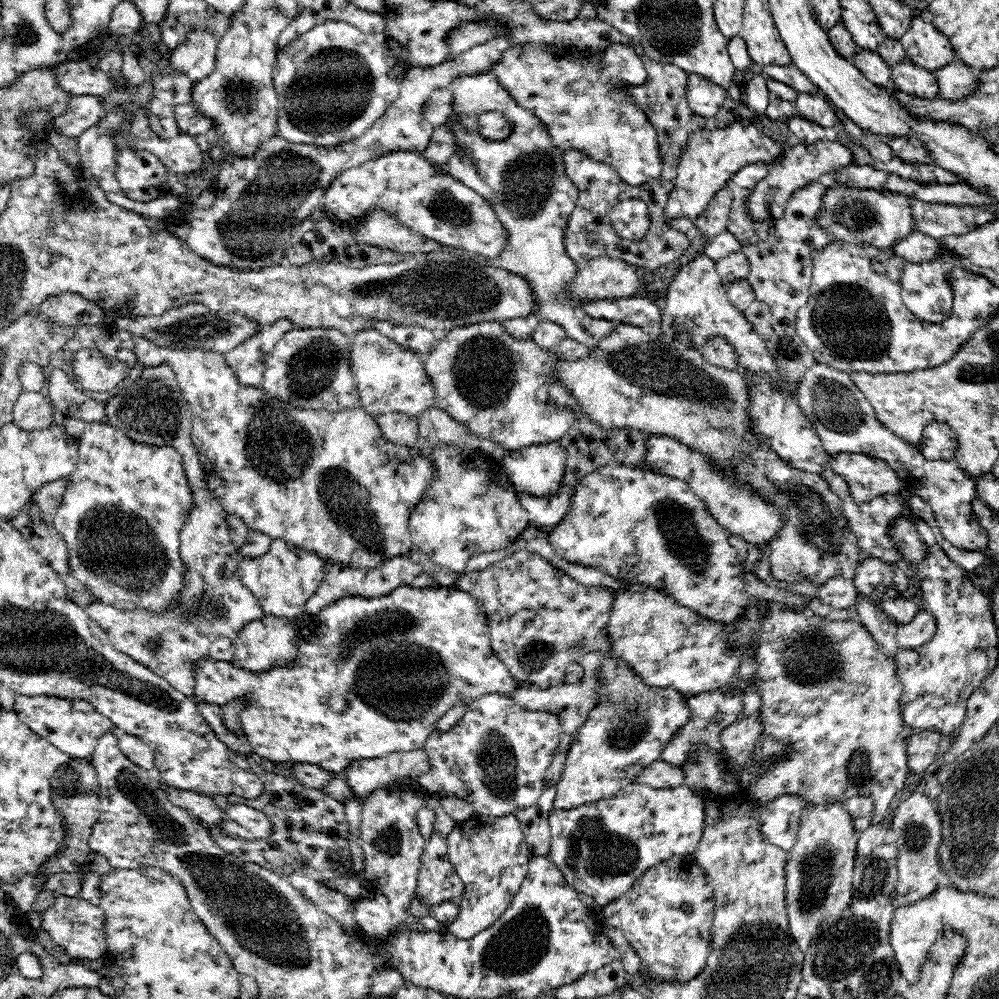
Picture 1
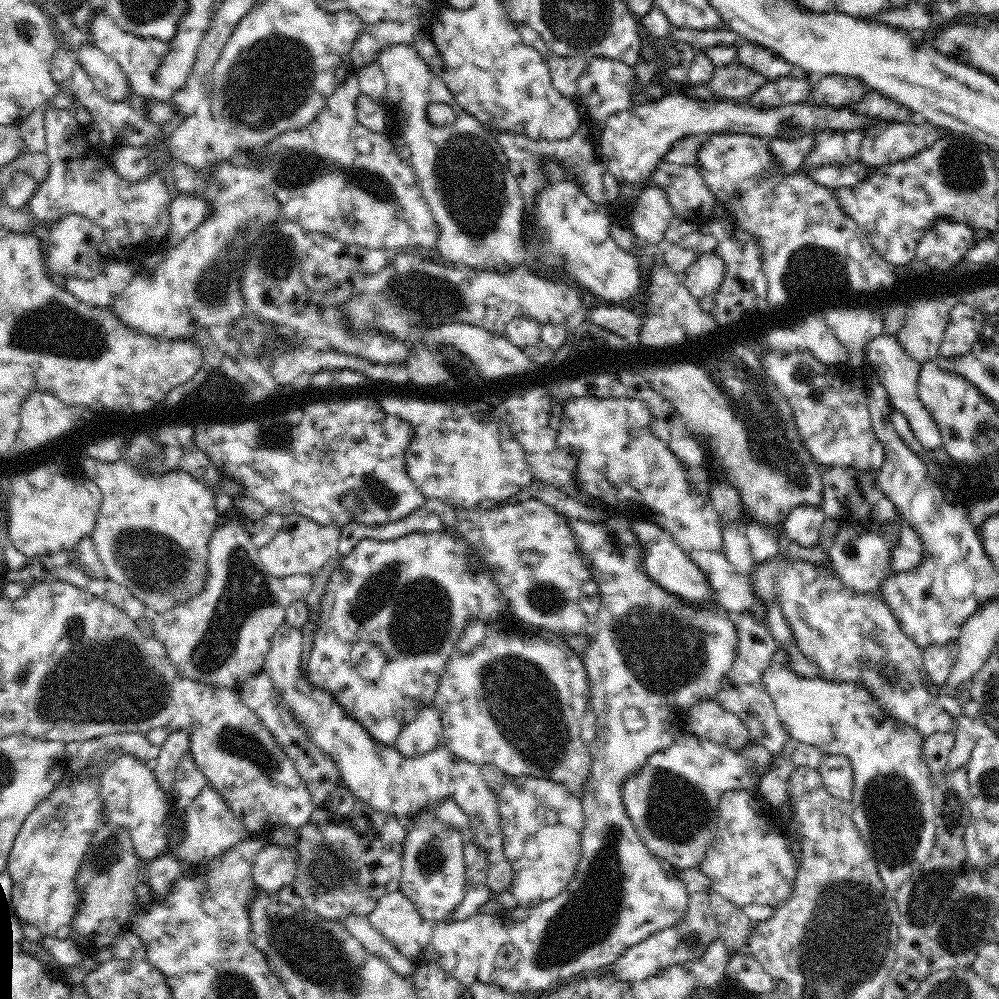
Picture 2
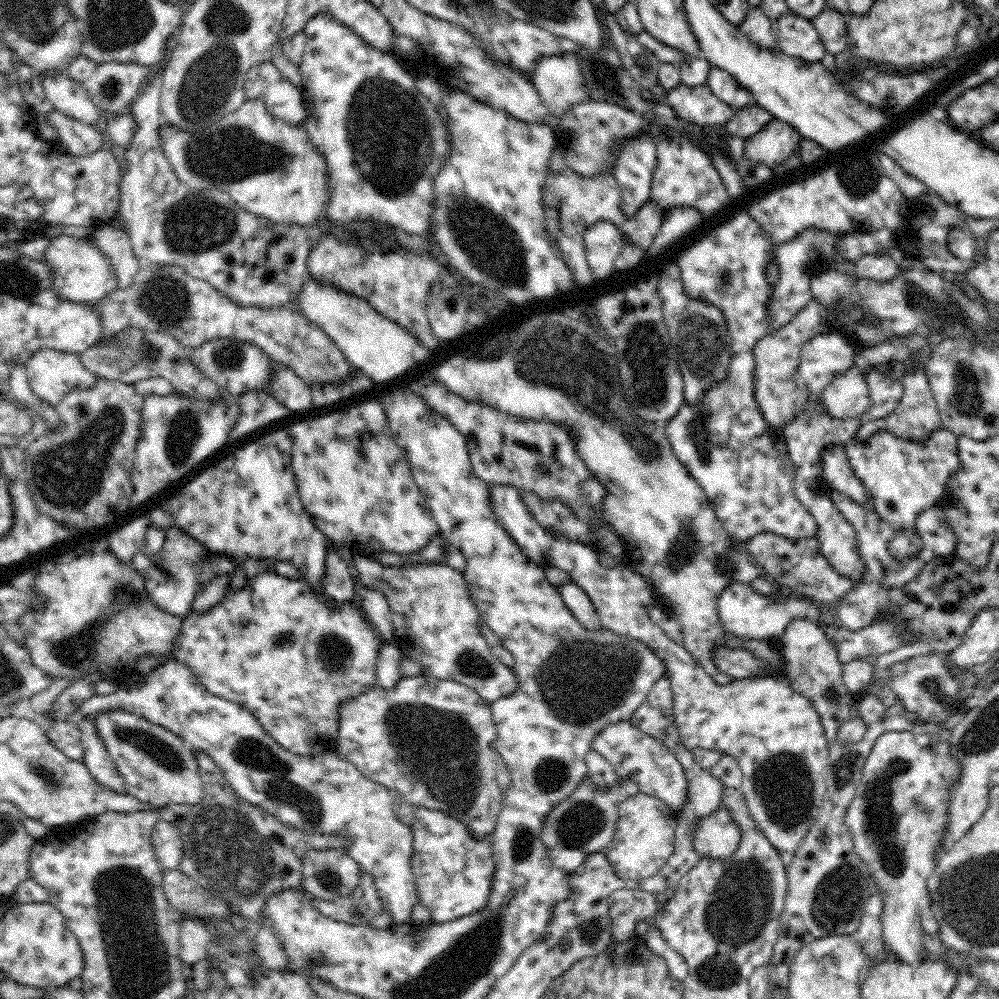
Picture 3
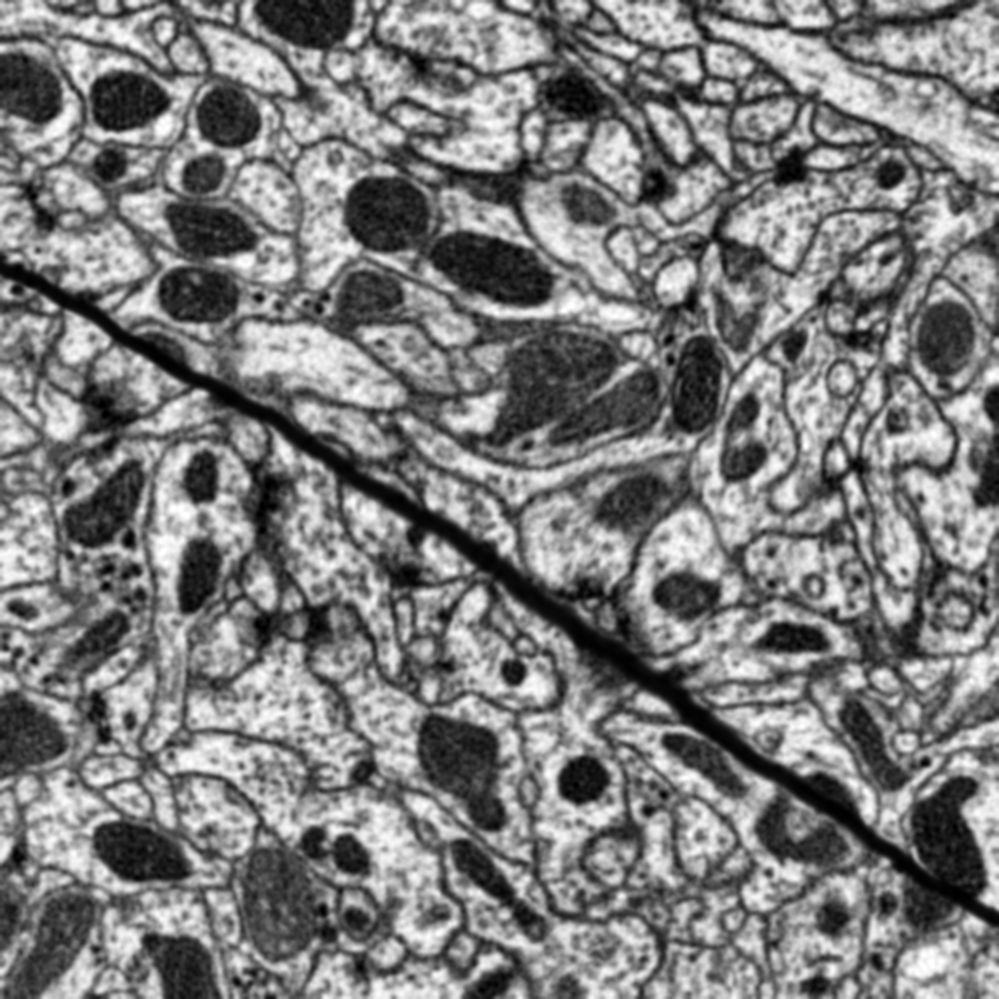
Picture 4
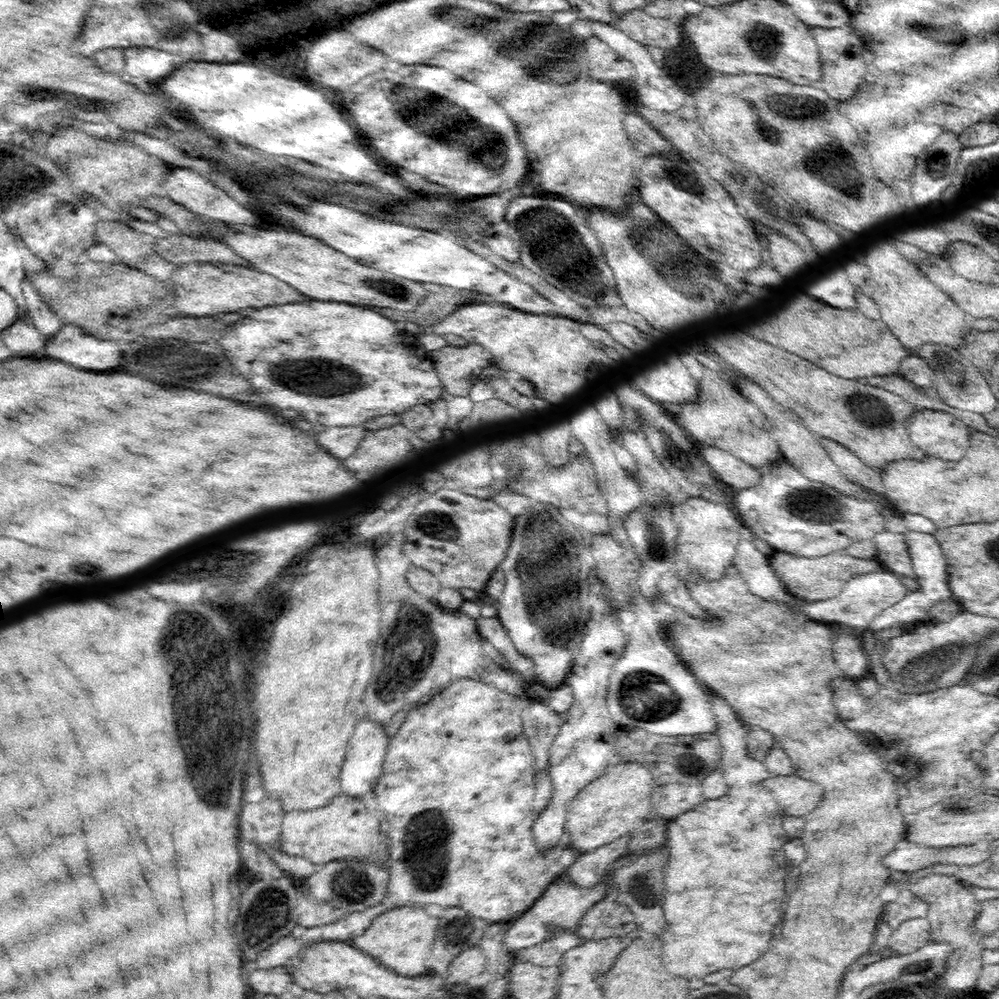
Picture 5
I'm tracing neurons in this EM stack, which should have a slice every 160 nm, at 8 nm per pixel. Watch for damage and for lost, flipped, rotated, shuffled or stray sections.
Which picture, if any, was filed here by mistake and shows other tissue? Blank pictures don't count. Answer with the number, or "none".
5

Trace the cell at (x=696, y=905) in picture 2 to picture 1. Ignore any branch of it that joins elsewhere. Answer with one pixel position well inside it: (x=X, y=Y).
(x=600, y=983)

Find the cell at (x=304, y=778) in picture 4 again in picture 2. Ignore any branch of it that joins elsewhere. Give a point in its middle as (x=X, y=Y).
(x=383, y=778)

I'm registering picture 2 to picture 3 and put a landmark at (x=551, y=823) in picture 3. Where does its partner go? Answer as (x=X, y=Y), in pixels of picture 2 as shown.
(x=645, y=805)

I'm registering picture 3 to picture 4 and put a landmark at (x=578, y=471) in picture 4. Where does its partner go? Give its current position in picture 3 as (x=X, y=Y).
(x=536, y=425)

